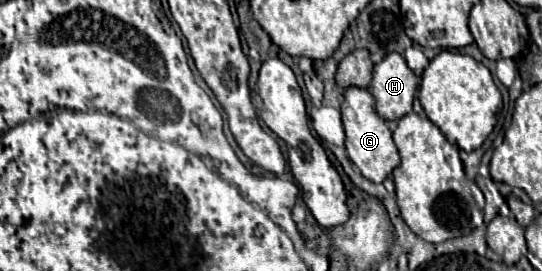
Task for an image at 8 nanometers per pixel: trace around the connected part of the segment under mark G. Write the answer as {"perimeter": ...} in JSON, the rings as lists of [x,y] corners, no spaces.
{"perimeter":[[[352,85],[344,91],[342,123],[344,123],[344,131],[346,131],[348,157],[360,169],[360,173],[374,183],[382,183],[386,177],[390,177],[392,171],[400,165],[400,155],[392,141],[392,131],[388,129],[386,121],[374,109],[374,97],[368,89]]]}

